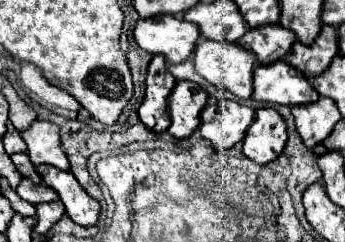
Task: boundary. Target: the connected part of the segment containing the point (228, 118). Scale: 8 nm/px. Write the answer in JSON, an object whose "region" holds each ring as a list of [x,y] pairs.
{"region":[[[233,100],[207,104],[201,112],[199,132],[217,150],[229,150],[245,138],[245,132],[253,122],[253,116],[253,108]]]}

